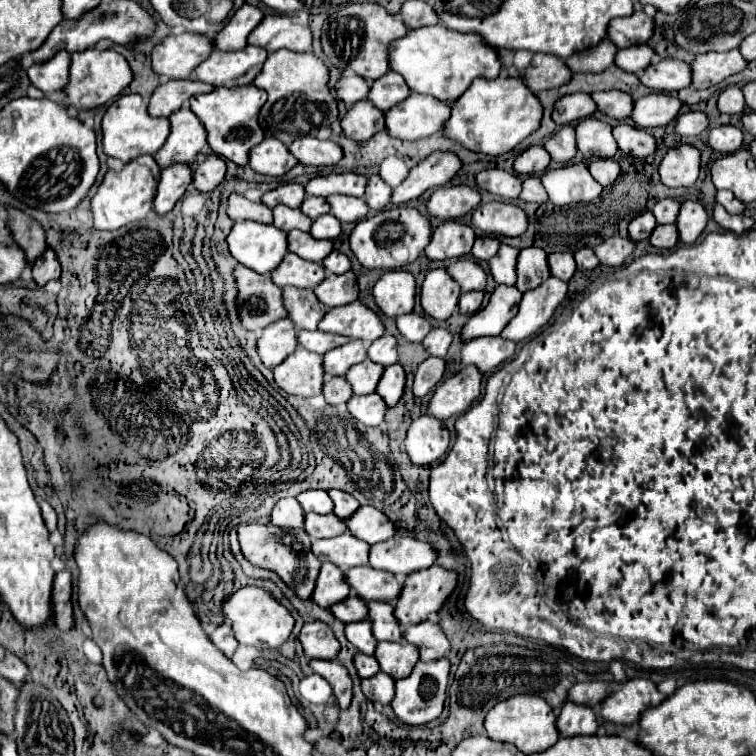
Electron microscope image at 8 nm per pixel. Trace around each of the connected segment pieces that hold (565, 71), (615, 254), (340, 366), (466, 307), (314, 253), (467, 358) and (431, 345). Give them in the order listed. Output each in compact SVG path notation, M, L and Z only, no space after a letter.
M535 54L533 62L521 72L521 76L533 92L539 92L567 84L573 72L561 58L553 54Z
M611 236L603 244L595 246L593 250L603 266L621 266L633 254L635 242L631 238Z
M351 340L345 346L329 350L329 354L323 356L323 366L325 366L325 372L343 376L343 374L347 374L347 370L351 366L359 364L365 358L367 358L365 344L361 340Z
M481 290L465 292L459 298L459 310L463 314L473 314L473 312L477 312L481 308L481 302L483 302L483 292Z
M291 230L289 232L289 250L305 260L321 262L333 250L333 242L317 240L309 232L303 232L303 230Z
M483 336L469 340L461 350L461 364L475 364L481 372L491 372L503 362L513 360L517 344L501 336Z
M433 328L427 338L423 340L423 346L425 350L431 354L431 356L441 356L445 358L449 346L453 342L453 334L449 332L449 328Z

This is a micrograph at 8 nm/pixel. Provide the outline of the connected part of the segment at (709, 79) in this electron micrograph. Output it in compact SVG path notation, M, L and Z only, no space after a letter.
M739 50L697 54L695 62L691 64L691 70L693 70L693 84L691 86L693 88L717 86L721 80L745 70L747 64L749 62L741 56Z

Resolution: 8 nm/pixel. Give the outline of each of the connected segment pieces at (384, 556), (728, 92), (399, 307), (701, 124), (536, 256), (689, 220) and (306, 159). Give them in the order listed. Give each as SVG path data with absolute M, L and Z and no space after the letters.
M393 536L385 542L373 544L369 552L369 566L405 576L433 566L435 560L437 550L431 544L411 536Z
M729 86L721 92L719 100L717 100L717 106L719 106L719 112L723 114L743 114L745 110L745 98L743 98L743 92L739 86Z
M389 270L373 286L373 296L383 314L407 314L415 306L415 278L405 270Z
M685 112L677 118L675 132L679 136L699 136L709 128L709 116L703 112Z
M523 248L517 258L517 288L521 292L533 290L551 276L547 252L541 248Z
M691 200L683 202L677 218L677 230L679 230L681 242L693 244L705 230L707 222L709 222L709 214L699 202L691 202Z
M311 136L297 138L297 142L293 142L289 150L305 166L331 166L343 158L343 150L337 142L319 140Z

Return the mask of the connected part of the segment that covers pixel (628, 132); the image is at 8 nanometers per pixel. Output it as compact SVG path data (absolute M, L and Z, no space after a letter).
M629 124L615 126L613 136L615 136L619 150L623 154L631 154L631 156L637 156L637 158L651 156L657 148L657 142L649 132L645 132L643 128L629 126Z

